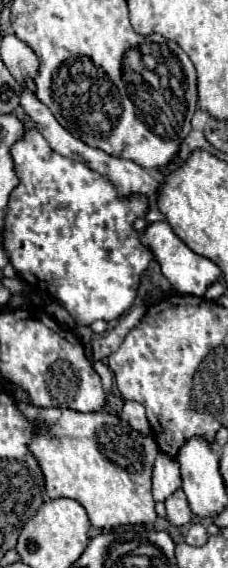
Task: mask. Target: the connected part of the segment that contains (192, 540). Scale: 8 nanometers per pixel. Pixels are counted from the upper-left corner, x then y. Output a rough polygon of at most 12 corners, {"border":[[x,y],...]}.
{"border":[[193,524],[185,536],[189,546],[203,546],[207,532],[203,524]]}

